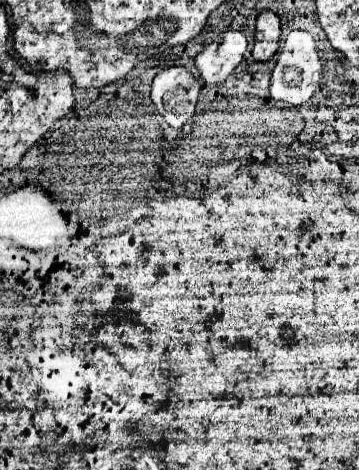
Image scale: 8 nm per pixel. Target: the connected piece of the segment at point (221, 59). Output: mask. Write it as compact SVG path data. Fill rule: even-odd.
M225 31L219 35L219 41L209 43L205 51L195 57L195 67L207 83L219 85L243 61L245 51L245 35L241 31Z

